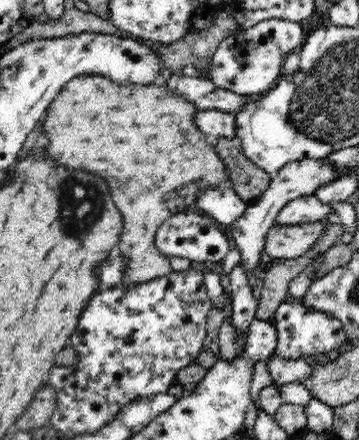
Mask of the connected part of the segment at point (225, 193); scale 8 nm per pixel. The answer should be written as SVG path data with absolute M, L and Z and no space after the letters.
M222 184L200 190L196 194L195 203L205 212L206 217L226 225L240 218L244 214L244 208L248 205L233 188Z

